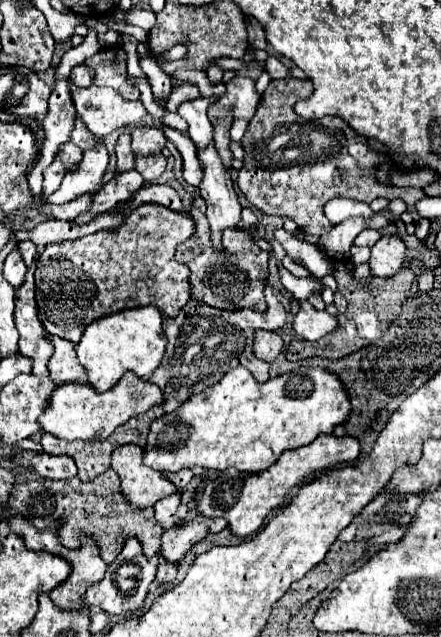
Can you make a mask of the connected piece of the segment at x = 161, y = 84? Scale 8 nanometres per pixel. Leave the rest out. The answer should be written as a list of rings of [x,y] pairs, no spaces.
[[[145,54],[145,56],[139,58],[139,66],[145,72],[145,76],[151,80],[153,96],[157,100],[163,100],[163,110],[165,110],[165,100],[171,94],[171,80],[169,80],[169,76],[155,64],[155,60],[149,54]]]

